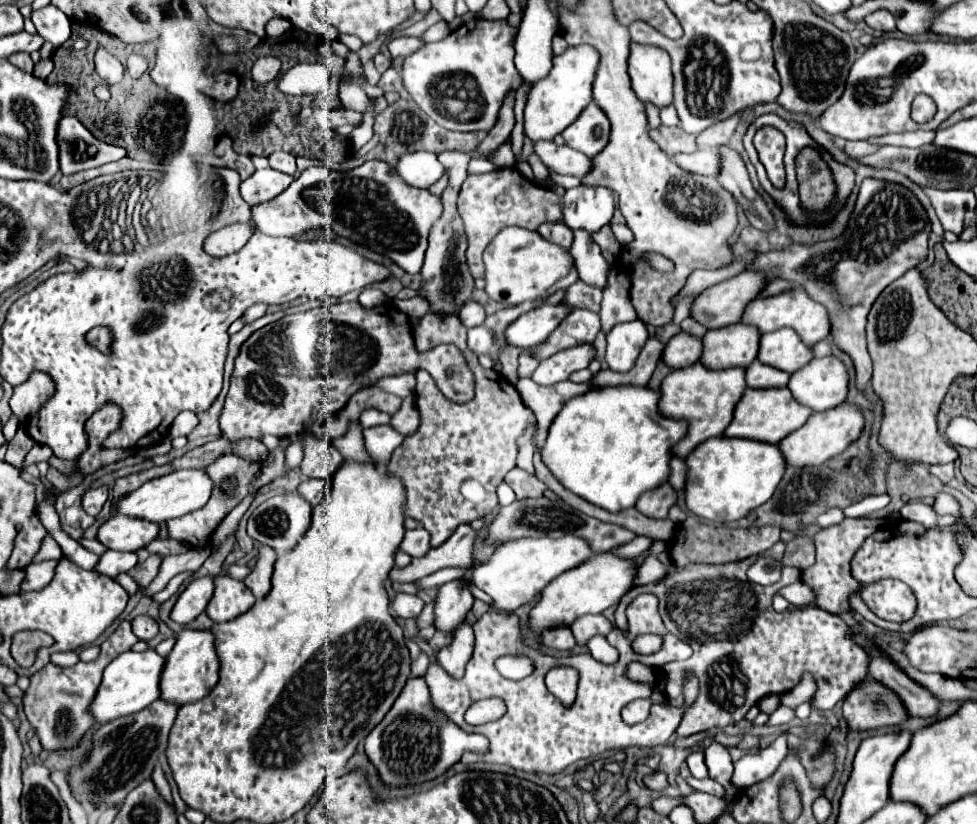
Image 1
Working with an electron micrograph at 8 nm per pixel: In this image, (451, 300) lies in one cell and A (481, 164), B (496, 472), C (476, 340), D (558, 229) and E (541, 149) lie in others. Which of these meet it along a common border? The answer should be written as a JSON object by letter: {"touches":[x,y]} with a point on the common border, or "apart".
{"A":{"touches":[467,166]},"B":{"touches":[441,314]},"C":"apart","D":"apart","E":"apart"}

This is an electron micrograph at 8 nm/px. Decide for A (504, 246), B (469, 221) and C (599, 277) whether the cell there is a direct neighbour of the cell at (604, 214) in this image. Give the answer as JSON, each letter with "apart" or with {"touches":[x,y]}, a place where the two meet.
{"A":"apart","B":{"touches":[561,209]},"C":{"touches":[584,230]}}

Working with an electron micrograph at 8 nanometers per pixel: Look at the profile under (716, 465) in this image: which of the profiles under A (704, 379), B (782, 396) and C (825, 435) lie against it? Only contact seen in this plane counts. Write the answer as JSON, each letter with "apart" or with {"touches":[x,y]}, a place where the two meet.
{"A":{"touches":[704,441]},"B":{"touches":[750,439]},"C":{"touches":[782,454]}}

